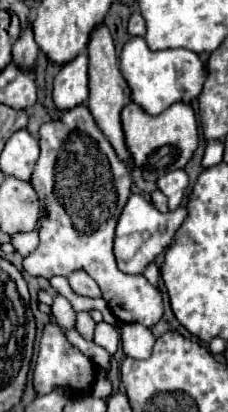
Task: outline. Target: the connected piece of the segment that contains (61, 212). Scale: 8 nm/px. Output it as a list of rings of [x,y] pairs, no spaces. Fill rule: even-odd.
[[[74,107],[66,111],[58,121],[44,123],[40,127],[40,159],[36,161],[32,173],[32,187],[40,197],[40,205],[46,211],[46,217],[40,219],[40,245],[34,253],[24,257],[24,269],[34,277],[54,277],[54,275],[70,275],[78,269],[86,271],[102,289],[104,301],[108,303],[114,317],[122,323],[140,323],[150,327],[162,317],[162,295],[156,287],[152,287],[144,275],[126,275],[116,267],[113,244],[116,221],[130,197],[132,179],[128,167],[118,159],[114,147],[108,143],[96,121],[92,119],[86,107]]]

